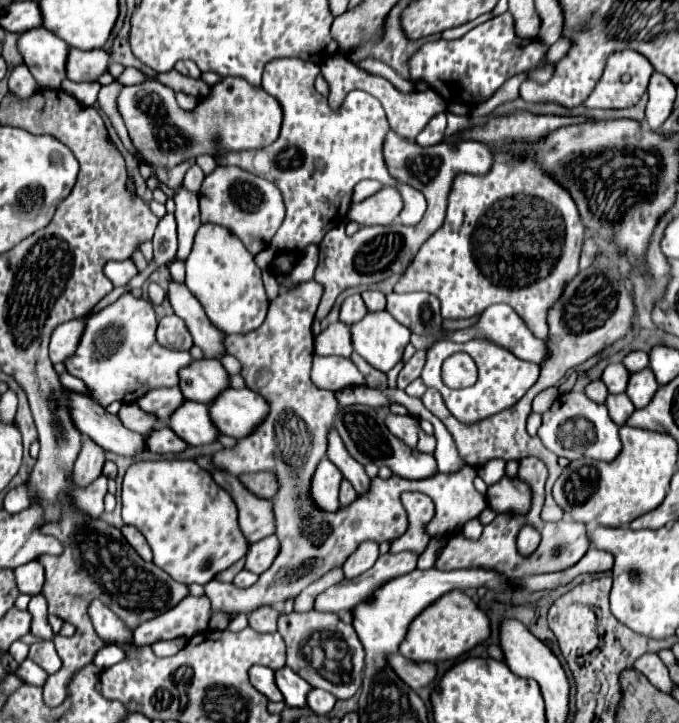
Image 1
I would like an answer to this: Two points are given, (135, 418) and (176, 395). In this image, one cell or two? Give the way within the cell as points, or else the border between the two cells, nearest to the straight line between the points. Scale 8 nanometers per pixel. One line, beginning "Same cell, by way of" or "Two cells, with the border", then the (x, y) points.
Two cells, with the border (135, 403), (135, 405), (138, 405), (140, 407), (140, 410), (143, 410), (148, 414), (153, 414), (161, 422), (162, 426)

